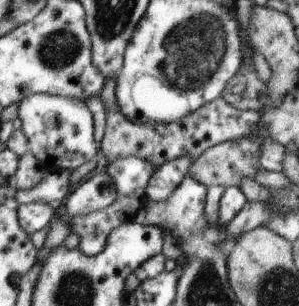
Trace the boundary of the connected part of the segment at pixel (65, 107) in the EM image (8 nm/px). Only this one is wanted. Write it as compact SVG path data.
M52 93L34 94L19 103L18 116L23 121L22 130L31 141L30 158L38 166L53 163L58 166L57 170L73 170L101 156L101 147L95 138L95 116L89 106L82 99Z

